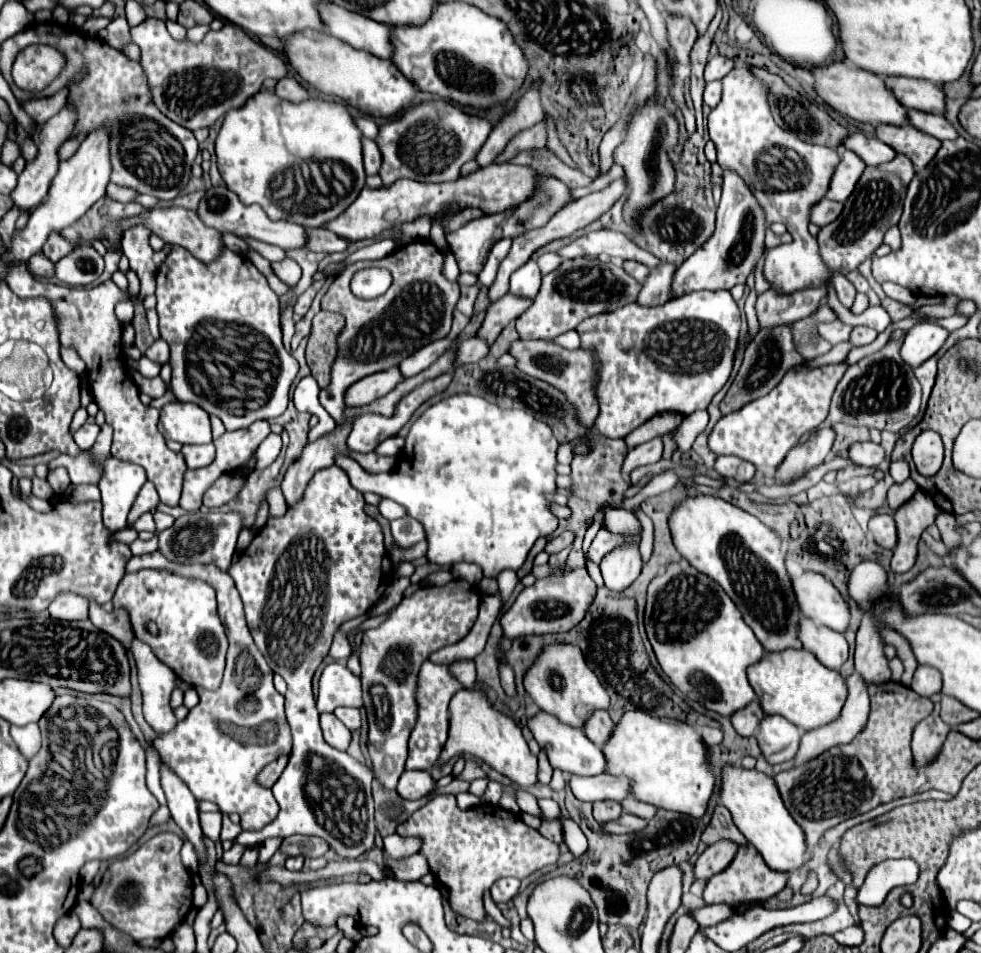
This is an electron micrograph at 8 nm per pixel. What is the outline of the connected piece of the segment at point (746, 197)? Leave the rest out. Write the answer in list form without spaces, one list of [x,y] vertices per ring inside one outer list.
[[[733,172],[723,174],[723,196],[717,208],[717,224],[713,236],[697,248],[677,270],[673,280],[675,298],[683,296],[685,292],[693,290],[731,290],[735,284],[745,284],[747,276],[751,274],[755,262],[763,254],[763,238],[765,238],[765,216],[757,200],[745,184],[741,184],[739,176]]]

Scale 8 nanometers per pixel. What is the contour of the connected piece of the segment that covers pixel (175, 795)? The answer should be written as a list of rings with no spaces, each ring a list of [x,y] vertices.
[[[161,762],[159,766],[161,770],[161,788],[167,796],[167,806],[171,810],[173,820],[179,824],[179,828],[185,832],[187,840],[193,842],[199,858],[205,856],[205,846],[203,846],[203,830],[199,824],[199,808],[197,808],[197,800],[191,794],[191,790],[187,788],[187,784],[183,784],[177,774],[173,774],[173,770]]]

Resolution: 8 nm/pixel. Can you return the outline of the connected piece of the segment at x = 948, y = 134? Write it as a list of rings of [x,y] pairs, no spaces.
[[[907,110],[907,120],[913,124],[917,130],[927,132],[935,136],[937,140],[955,140],[957,132],[955,128],[939,114],[927,114],[927,112],[917,112],[917,110]]]

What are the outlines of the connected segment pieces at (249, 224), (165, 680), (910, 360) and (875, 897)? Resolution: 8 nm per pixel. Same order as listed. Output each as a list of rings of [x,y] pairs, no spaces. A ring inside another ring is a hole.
[[[227,186],[209,188],[209,192],[203,196],[197,212],[207,226],[211,226],[219,232],[231,232],[235,236],[251,236],[251,238],[257,238],[257,240],[263,240],[263,242],[269,242],[269,244],[277,244],[283,250],[305,248],[307,238],[309,238],[307,230],[303,226],[299,226],[295,222],[287,222],[287,220],[273,222],[273,220],[267,218],[267,214],[257,204],[253,204],[253,206],[241,204],[241,200],[233,192],[229,192]]]
[[[133,640],[131,652],[137,662],[139,686],[143,692],[145,720],[151,724],[151,728],[157,734],[169,732],[177,724],[177,718],[173,716],[173,710],[169,706],[169,698],[175,688],[177,676],[153,656],[153,652],[147,644]]]
[[[925,322],[915,328],[911,328],[901,344],[901,360],[909,364],[909,368],[921,366],[927,358],[931,358],[947,340],[947,330],[933,324]]]
[[[885,860],[875,864],[863,886],[857,890],[857,902],[865,906],[883,904],[885,896],[897,886],[909,886],[917,880],[919,868],[913,860]]]

